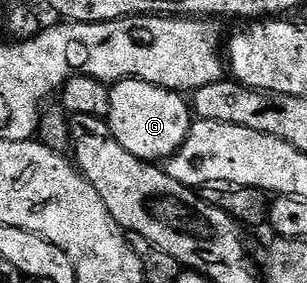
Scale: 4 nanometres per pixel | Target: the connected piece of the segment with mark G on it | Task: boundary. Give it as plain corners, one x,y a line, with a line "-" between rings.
121,80
110,85
109,114
105,118
113,138
137,158
163,162
185,142
193,123
193,112
182,95
140,80

